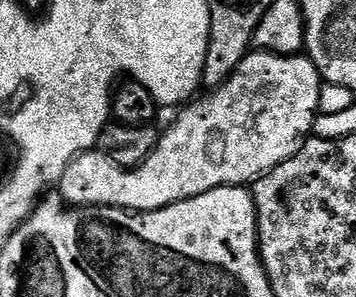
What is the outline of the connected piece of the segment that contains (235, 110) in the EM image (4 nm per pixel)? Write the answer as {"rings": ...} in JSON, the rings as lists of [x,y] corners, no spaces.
{"rings":[[[249,51],[242,59],[242,63],[238,63],[238,67],[234,73],[226,79],[226,83],[222,83],[218,88],[197,96],[195,100],[185,104],[183,108],[177,112],[181,113],[177,115],[176,122],[174,122],[168,130],[163,130],[163,132],[160,133],[159,143],[156,144],[154,151],[142,164],[136,165],[132,169],[124,169],[118,163],[106,159],[106,155],[102,155],[99,151],[79,153],[62,171],[58,182],[58,195],[64,200],[64,204],[69,207],[93,209],[93,207],[97,205],[98,207],[126,209],[133,213],[149,213],[150,211],[161,209],[162,207],[170,207],[170,203],[178,203],[182,199],[192,199],[194,195],[202,195],[206,191],[214,191],[214,187],[222,187],[223,185],[247,186],[249,183],[255,182],[256,178],[264,176],[264,174],[275,167],[275,165],[281,165],[283,161],[290,159],[301,142],[313,132],[312,124],[315,123],[316,117],[318,118],[318,114],[320,113],[319,93],[321,86],[322,78],[318,67],[306,55],[283,57],[277,53]]]}

